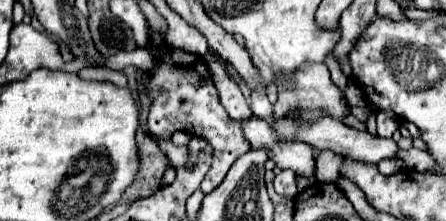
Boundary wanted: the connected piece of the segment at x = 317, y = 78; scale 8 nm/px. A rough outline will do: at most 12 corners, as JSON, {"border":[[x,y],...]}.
{"border":[[304,64],[292,90],[278,90],[274,118],[320,110],[342,120],[350,112],[324,64]]}

